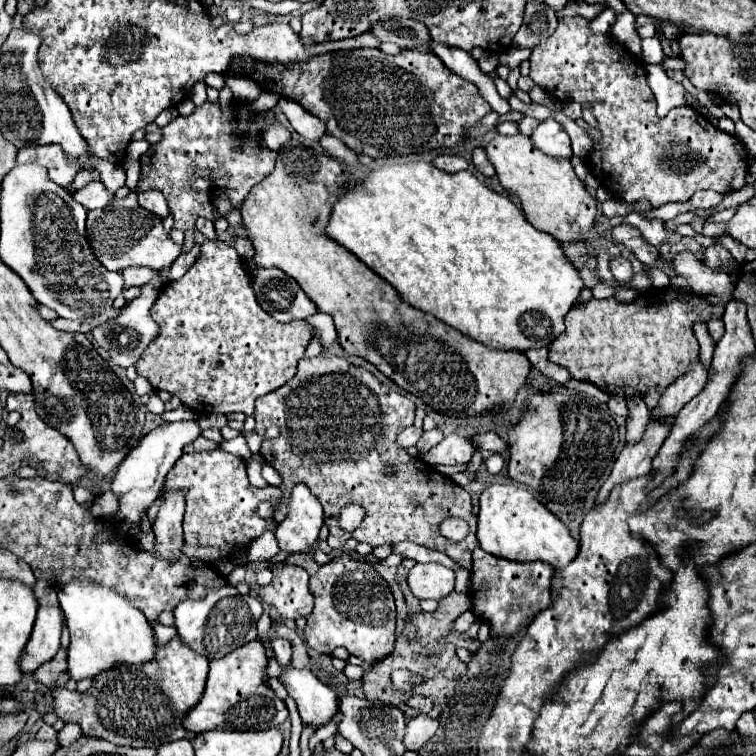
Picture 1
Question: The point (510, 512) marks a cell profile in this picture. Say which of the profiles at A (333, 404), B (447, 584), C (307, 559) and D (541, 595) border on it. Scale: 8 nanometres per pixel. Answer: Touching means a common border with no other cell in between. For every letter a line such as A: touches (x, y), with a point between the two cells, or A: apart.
A: touches (475, 532)
B: apart
C: apart
D: touches (516, 560)

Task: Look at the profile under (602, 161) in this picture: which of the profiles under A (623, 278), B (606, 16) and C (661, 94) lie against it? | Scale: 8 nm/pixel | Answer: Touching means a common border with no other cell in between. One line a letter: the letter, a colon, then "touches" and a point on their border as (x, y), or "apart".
A: apart
B: touches (596, 31)
C: touches (655, 97)

